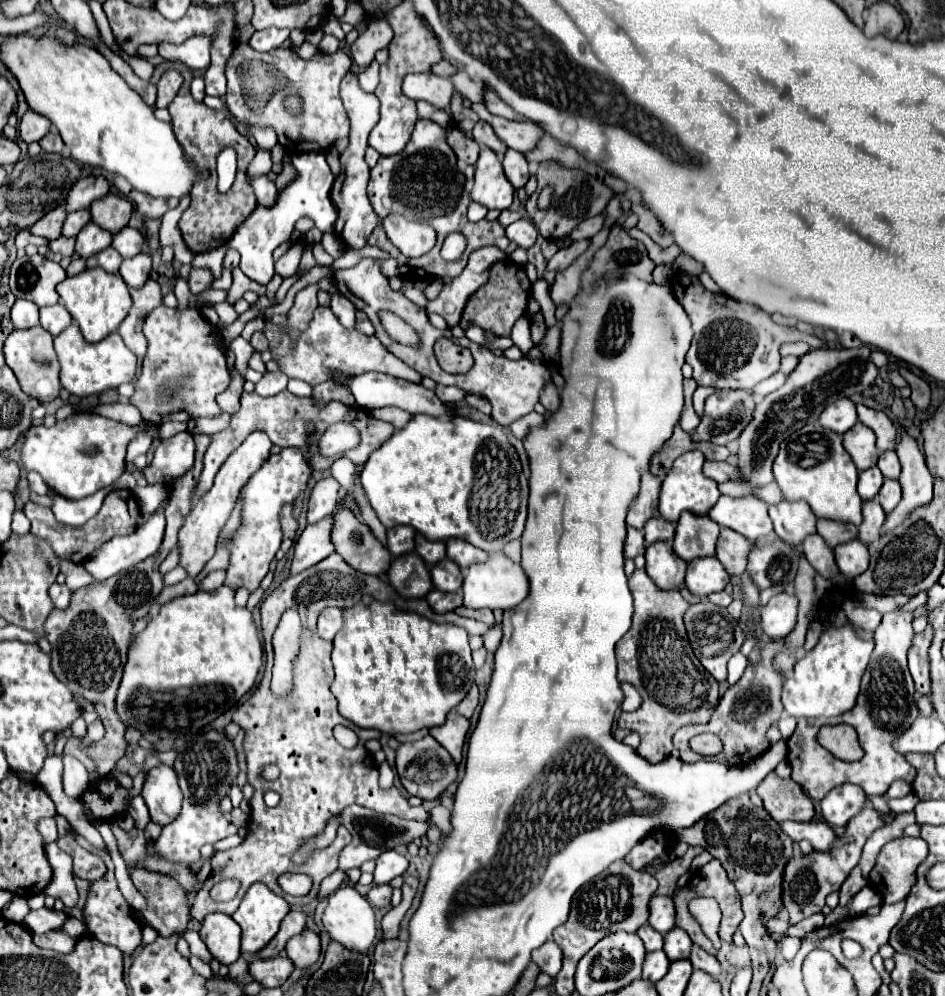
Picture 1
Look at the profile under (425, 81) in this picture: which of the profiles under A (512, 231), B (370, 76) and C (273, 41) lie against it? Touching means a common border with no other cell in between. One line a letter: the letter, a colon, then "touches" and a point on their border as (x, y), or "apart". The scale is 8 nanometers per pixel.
A: apart
B: apart
C: apart

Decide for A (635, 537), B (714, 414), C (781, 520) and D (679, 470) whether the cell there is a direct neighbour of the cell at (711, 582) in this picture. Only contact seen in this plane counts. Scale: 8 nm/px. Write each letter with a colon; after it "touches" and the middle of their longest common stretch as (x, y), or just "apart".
A: apart
B: apart
C: apart
D: apart

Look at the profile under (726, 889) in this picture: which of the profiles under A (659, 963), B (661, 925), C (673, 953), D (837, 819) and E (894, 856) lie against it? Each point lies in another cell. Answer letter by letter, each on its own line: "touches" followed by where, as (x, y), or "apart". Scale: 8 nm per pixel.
A: apart
B: touches (674, 910)
C: touches (686, 932)
D: apart
E: apart

